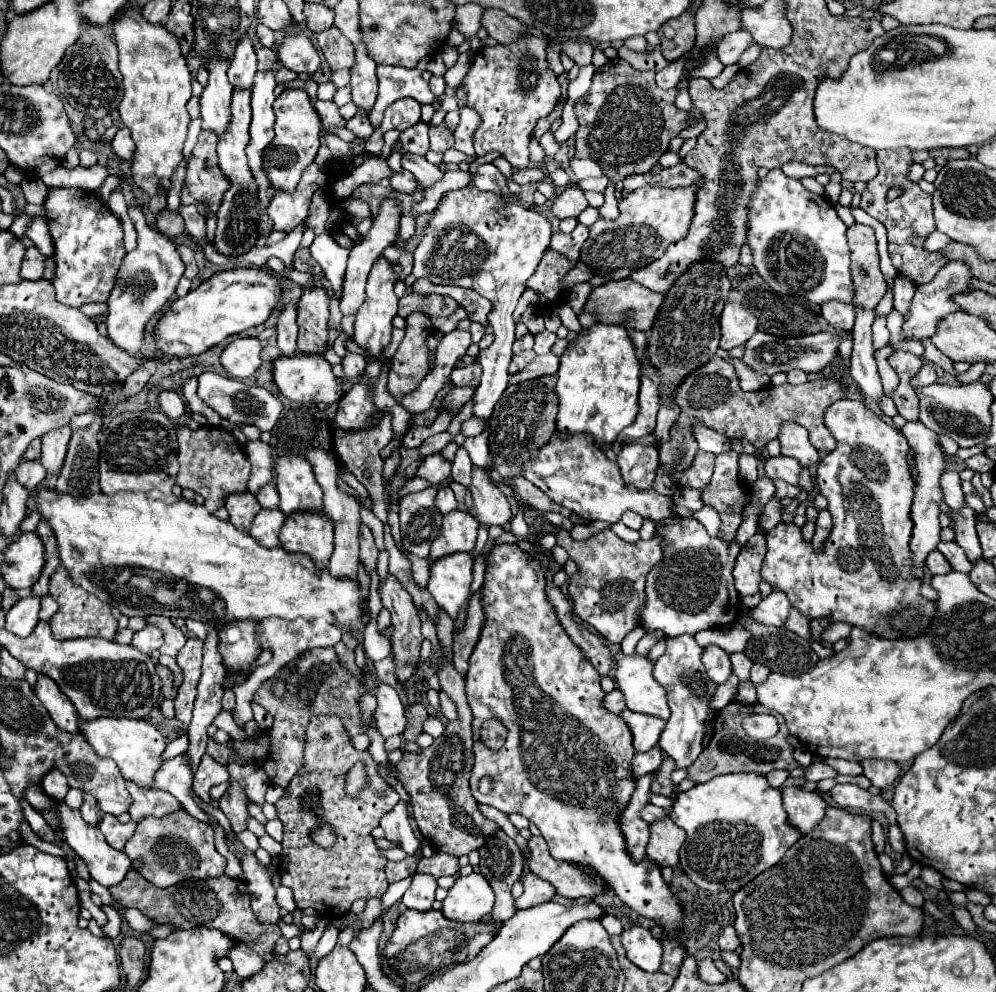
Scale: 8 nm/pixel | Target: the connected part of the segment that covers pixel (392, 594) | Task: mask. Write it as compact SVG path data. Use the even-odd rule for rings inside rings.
M388 573L388 577L384 581L380 581L380 597L382 597L382 605L390 611L392 615L392 637L390 637L390 643L392 643L392 659L394 659L394 665L396 665L396 681L404 683L416 669L416 663L418 663L418 653L420 653L420 645L422 645L422 635L420 635L420 619L418 619L418 613L416 613L416 607L414 607L414 601L412 597L408 595L408 591L404 591L402 583Z

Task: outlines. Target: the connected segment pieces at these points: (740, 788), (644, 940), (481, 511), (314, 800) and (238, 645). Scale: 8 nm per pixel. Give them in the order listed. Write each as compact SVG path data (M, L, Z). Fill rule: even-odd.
M730 773L712 781L694 785L690 791L678 793L672 811L672 821L686 831L686 843L680 849L680 867L700 887L712 893L738 891L762 871L774 867L784 853L800 839L800 831L788 823L788 813L782 807L780 791L770 787L766 777L756 773Z
M640 925L628 927L620 935L622 947L626 949L626 957L640 969L654 973L660 969L662 963L662 945L658 939L652 937L650 929Z
M474 467L472 471L472 513L474 519L484 525L506 525L512 519L510 503L504 493L490 481L490 473L486 469Z
M310 723L308 731L312 735L306 735L304 767L286 787L284 797L276 801L278 819L284 823L282 853L278 855L280 883L292 889L298 909L314 909L318 917L340 917L350 911L356 899L382 897L388 889L384 877L386 859L378 855L372 829L380 825L380 817L390 811L400 797L378 775L376 761L370 753L356 751L348 735L320 735L320 723ZM356 761L366 765L368 787L356 797L350 797L344 791L346 773ZM378 791L386 791L386 795L378 797ZM320 823L328 823L336 837L330 849L310 839L310 831Z
M232 621L220 629L220 655L230 671L250 671L252 661L260 655L256 621Z

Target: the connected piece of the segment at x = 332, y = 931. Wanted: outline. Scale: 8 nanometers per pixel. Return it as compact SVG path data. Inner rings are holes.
M328 925L326 931L324 931L324 935L322 935L322 939L320 939L320 943L318 943L318 947L316 947L316 951L314 951L314 959L320 961L322 957L326 957L326 955L334 949L334 945L336 945L336 937L338 937L336 927Z

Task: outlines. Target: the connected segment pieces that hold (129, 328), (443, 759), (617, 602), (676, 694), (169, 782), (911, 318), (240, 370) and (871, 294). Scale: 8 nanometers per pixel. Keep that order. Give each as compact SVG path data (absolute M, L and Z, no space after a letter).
M140 205L128 207L128 215L138 231L138 247L126 253L122 261L120 273L116 277L116 285L108 299L110 309L106 317L106 327L108 327L108 337L118 347L128 351L130 355L138 355L142 349L142 337L144 337L146 323L150 321L152 315L162 311L162 307L172 299L176 285L184 273L184 263L172 239L162 235L158 229L152 229L146 225Z
M444 659L440 671L440 687L442 691L454 701L458 709L458 719L448 721L444 733L434 739L434 743L420 753L404 753L402 759L392 765L392 769L398 773L396 779L404 785L404 789L410 795L414 819L418 823L420 833L432 843L436 851L444 851L450 855L468 855L474 849L480 849L486 843L486 837L498 831L498 825L486 819L478 811L478 803L470 793L468 779L474 763L472 753L472 711L466 703L466 691L464 691L464 677Z
M560 529L556 539L578 565L578 573L568 581L568 595L572 599L574 613L610 643L620 643L624 635L640 623L638 613L644 607L646 575L662 559L662 541L654 537L650 541L626 543L610 529L604 529L584 541L574 541L568 531Z
M692 635L672 637L670 645L666 647L666 653L654 665L654 677L662 687L666 687L668 703L672 709L672 715L666 721L666 727L660 735L658 747L662 749L664 755L668 755L676 761L676 769L690 767L694 763L694 759L702 752L704 719L708 713L712 713L708 701L710 701L712 693L716 691L716 685L710 683L710 679L704 673L704 665L700 661L702 651L704 649L696 643L696 639Z
M178 755L166 763L160 765L160 771L156 771L156 779L152 781L150 789L162 789L174 795L186 813L200 821L212 821L210 815L206 815L190 797L190 787L192 787L192 771L184 759L184 755Z
M956 261L956 263L948 263L944 265L938 275L930 281L930 283L924 283L924 285L918 285L916 287L916 293L910 301L910 309L908 309L908 315L904 317L904 325L902 325L902 335L904 339L908 341L922 341L926 337L932 337L936 333L936 325L942 317L946 317L948 313L954 313L954 311L960 311L960 307L952 301L954 295L958 293L964 293L964 291L970 291L970 287L966 285L966 281L972 277L970 269Z
M252 337L232 339L228 347L222 351L220 363L230 377L248 379L262 365L260 351L262 351L262 345L258 339L252 339Z
M854 223L846 235L850 245L850 271L856 285L856 305L874 309L886 293L886 281L878 267L874 229Z

